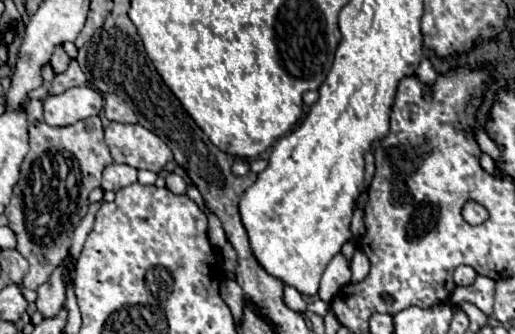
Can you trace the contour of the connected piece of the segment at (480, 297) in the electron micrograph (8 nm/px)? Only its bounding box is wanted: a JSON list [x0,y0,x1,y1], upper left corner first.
[446,276,494,314]

